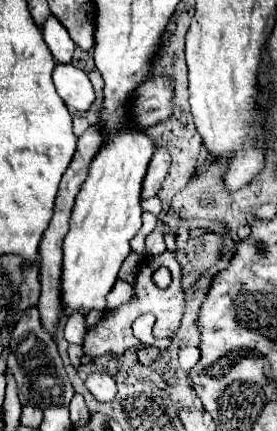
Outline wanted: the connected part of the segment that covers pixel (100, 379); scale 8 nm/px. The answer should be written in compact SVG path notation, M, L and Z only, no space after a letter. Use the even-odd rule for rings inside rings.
M91 373L91 375L85 379L85 387L91 391L91 395L93 395L97 401L109 401L109 399L115 397L115 393L117 393L115 381L109 379L109 373Z

